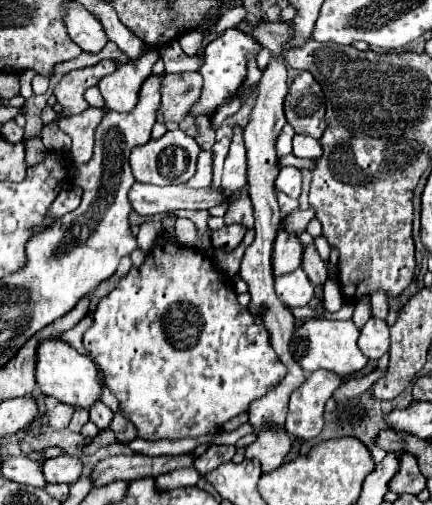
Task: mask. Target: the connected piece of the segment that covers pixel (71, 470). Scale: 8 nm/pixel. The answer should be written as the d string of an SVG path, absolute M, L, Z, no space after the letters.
M61 454L57 458L45 460L43 474L51 484L73 484L83 474L83 462L77 456Z

